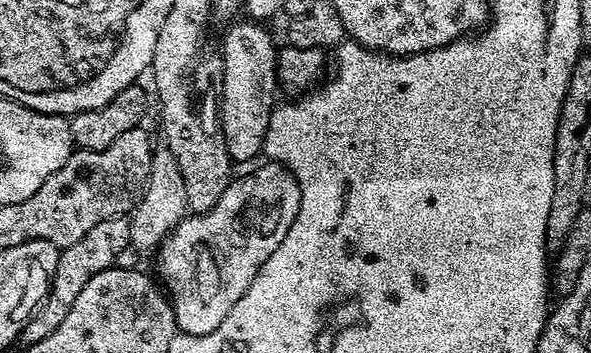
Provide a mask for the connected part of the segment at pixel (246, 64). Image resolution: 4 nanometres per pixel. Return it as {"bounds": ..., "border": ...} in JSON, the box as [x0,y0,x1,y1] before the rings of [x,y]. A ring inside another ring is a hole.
{"bounds":[218,18,277,161],"border":[[[250,18],[240,19],[226,29],[223,36],[223,100],[218,101],[219,124],[223,128],[225,146],[229,150],[232,161],[251,160],[263,151],[265,134],[269,130],[271,111],[277,106],[275,88],[277,89],[276,55],[277,45],[271,41],[271,36],[266,32],[262,23]]]}

